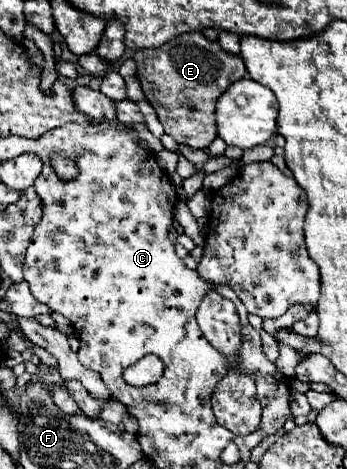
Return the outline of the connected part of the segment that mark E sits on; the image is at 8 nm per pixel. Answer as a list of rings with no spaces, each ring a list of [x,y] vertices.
[[[183,33],[159,49],[135,53],[137,79],[167,135],[179,145],[207,149],[215,133],[215,101],[233,83],[247,75],[241,57],[225,53],[219,43],[211,43],[203,33]]]

